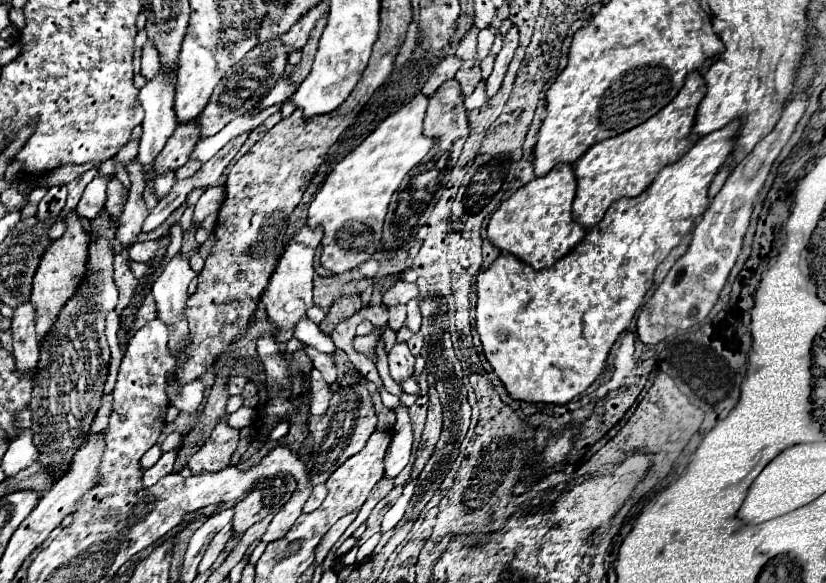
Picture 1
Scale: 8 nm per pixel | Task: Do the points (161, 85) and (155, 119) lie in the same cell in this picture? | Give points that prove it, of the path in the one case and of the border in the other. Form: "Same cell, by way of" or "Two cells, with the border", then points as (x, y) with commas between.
Same cell, by way of (153, 105)

